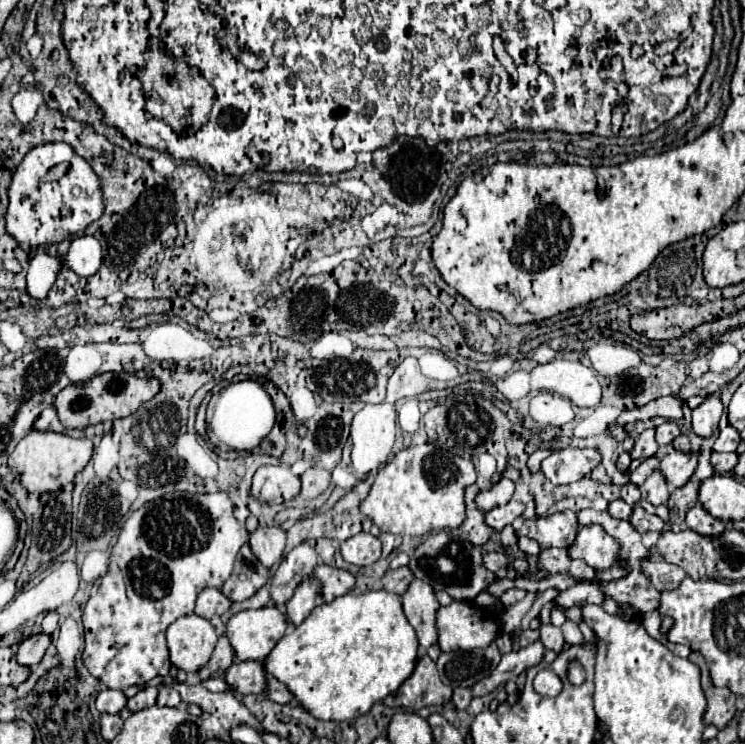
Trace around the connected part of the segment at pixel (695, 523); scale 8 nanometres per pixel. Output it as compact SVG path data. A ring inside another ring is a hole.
M697 503L693 509L687 511L685 523L687 523L689 529L693 529L693 531L699 533L699 535L709 535L709 537L713 537L713 535L721 535L721 531L725 531L725 523L719 521L719 519L715 519L713 515L709 515L709 513L701 507L701 503Z

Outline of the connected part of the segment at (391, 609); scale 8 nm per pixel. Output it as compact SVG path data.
M381 589L361 595L347 593L331 603L315 607L299 627L293 627L293 631L275 645L275 649L265 657L263 667L267 675L277 677L289 687L289 691L293 691L293 697L301 707L305 707L305 711L317 715L317 719L339 723L341 719L355 719L357 715L367 713L373 703L395 693L397 687L401 687L401 683L413 673L417 657L419 643L413 627L405 619L401 597Z

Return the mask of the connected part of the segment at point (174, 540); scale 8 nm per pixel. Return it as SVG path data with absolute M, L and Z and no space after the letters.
M177 493L145 503L125 521L119 539L111 551L113 559L107 575L101 579L97 593L91 595L83 611L85 649L83 665L109 689L125 691L131 685L143 685L157 675L167 675L171 669L169 651L165 645L167 627L195 609L195 599L205 587L223 587L229 579L235 557L249 533L245 525L233 517L233 503L227 493Z

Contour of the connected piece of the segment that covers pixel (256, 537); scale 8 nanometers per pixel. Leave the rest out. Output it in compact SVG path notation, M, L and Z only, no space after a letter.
M259 527L251 539L249 545L257 559L265 567L273 567L281 561L283 549L285 549L285 531L281 527Z

